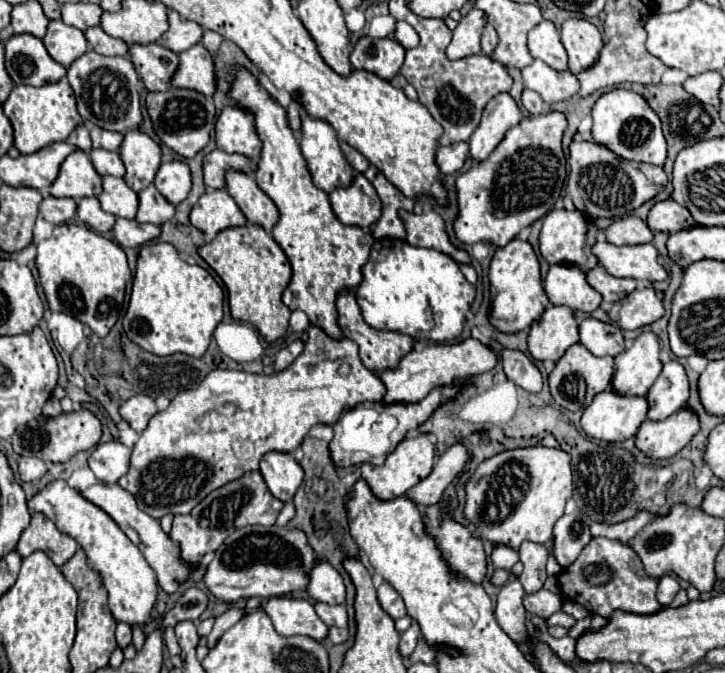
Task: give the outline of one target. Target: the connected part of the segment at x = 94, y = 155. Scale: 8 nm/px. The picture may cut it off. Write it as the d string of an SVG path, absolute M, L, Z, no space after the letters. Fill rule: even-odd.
M95 148L95 150L91 150L89 158L91 158L91 162L93 162L93 166L95 166L99 176L107 176L107 174L117 176L117 178L125 176L125 166L123 166L123 162L121 162L117 152Z

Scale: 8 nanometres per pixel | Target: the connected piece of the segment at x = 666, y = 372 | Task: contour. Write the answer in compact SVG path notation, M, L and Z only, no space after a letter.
M675 360L667 362L645 398L649 402L649 420L665 420L673 412L685 408L689 398L689 380L685 368Z

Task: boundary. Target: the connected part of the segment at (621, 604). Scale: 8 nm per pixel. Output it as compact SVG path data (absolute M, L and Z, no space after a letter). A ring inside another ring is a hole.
M593 538L573 562L573 566L565 568L559 574L559 584L561 592L569 600L585 606L591 614L601 614L605 618L609 618L615 610L647 616L663 610L663 606L655 598L659 578L645 574L643 562L635 554L635 550L619 540Z

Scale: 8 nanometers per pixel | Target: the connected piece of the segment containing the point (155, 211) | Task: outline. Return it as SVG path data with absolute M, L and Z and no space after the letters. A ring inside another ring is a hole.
M153 184L139 192L139 208L135 216L137 222L151 222L161 226L163 222L173 218L173 214L175 214L175 206L165 202L165 198L161 198L159 190Z

